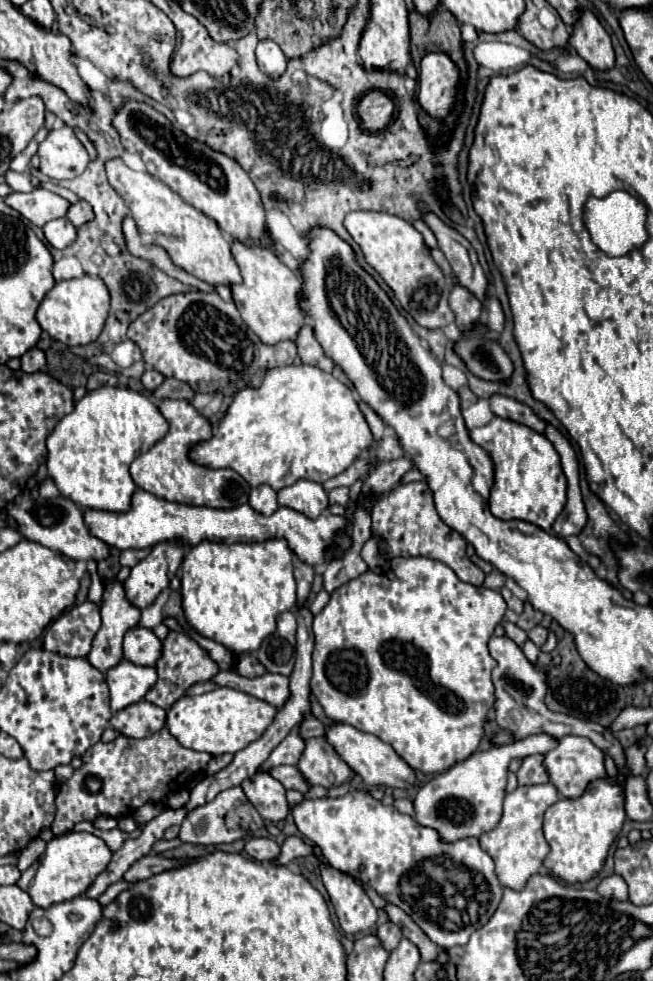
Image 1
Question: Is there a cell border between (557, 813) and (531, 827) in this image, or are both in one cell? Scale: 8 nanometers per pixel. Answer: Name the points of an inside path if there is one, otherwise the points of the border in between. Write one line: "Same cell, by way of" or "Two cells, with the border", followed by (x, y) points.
Two cells, with the border (543, 869), (545, 857), (550, 851), (549, 844), (542, 830), (544, 814), (560, 797)

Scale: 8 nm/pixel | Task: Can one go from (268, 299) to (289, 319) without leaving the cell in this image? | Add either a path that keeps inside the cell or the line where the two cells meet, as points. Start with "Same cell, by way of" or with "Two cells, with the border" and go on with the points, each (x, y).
Same cell, by way of (278, 308)

